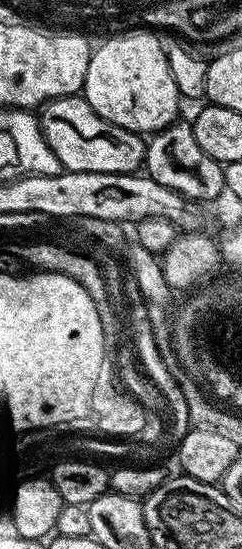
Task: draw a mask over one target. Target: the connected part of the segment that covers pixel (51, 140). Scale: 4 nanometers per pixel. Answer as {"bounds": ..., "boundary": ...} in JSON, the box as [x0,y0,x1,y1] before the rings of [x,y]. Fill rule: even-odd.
{"bounds":[38,96,145,174],"boundary":[[[84,96],[54,98],[41,107],[38,119],[47,144],[67,173],[133,174],[145,163],[145,139],[98,116]]]}

